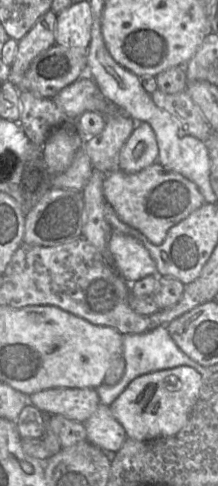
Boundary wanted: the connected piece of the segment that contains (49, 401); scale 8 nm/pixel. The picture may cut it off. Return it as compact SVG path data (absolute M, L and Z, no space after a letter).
M51 388L30 395L29 402L44 414L62 415L81 423L101 403L94 388Z

